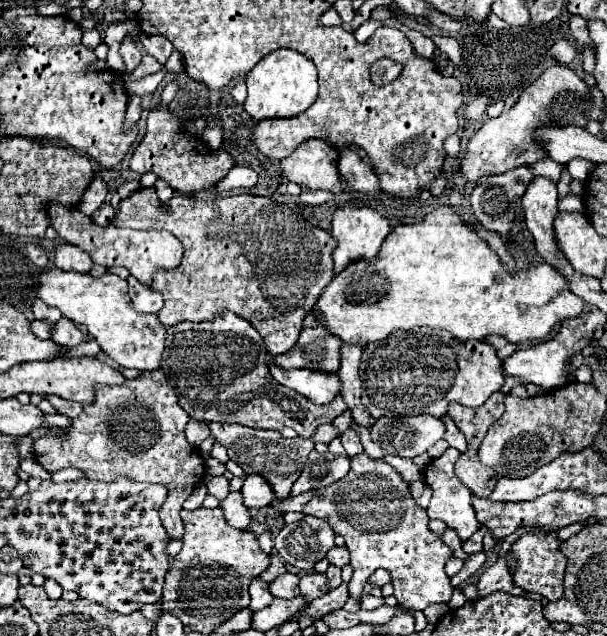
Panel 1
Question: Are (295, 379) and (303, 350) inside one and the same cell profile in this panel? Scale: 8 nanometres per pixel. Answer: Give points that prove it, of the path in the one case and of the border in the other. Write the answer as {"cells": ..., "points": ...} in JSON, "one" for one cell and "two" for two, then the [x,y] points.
{"cells":"two","points":[[272,359],[274,363],[277,366],[280,366],[281,368],[307,369],[314,370],[317,372],[324,372],[325,374],[337,373]]}

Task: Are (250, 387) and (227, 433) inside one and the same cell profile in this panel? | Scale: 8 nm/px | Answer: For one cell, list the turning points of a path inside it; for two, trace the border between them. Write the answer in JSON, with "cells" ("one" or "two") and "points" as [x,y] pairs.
{"cells":"two","points":[[208,423],[233,423],[240,424],[241,426],[248,426],[252,429],[256,428],[263,430],[280,431]]}

